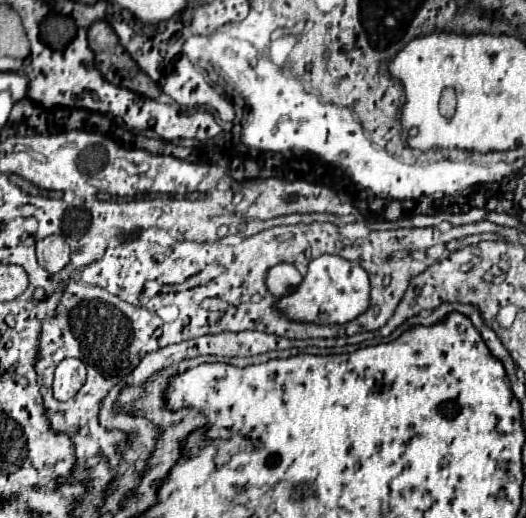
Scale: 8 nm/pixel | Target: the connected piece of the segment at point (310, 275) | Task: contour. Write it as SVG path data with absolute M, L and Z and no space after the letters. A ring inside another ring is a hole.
M321 255L307 267L303 281L289 293L275 301L275 307L283 317L297 323L315 325L343 325L359 317L369 307L369 275L357 263L351 263L337 255Z

